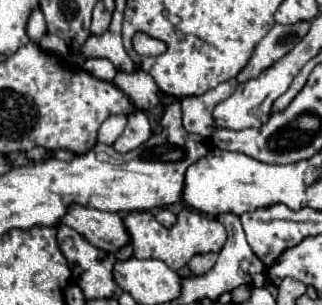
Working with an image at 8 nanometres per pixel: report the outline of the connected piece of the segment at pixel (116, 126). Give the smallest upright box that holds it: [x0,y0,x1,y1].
[99,116,127,146]

